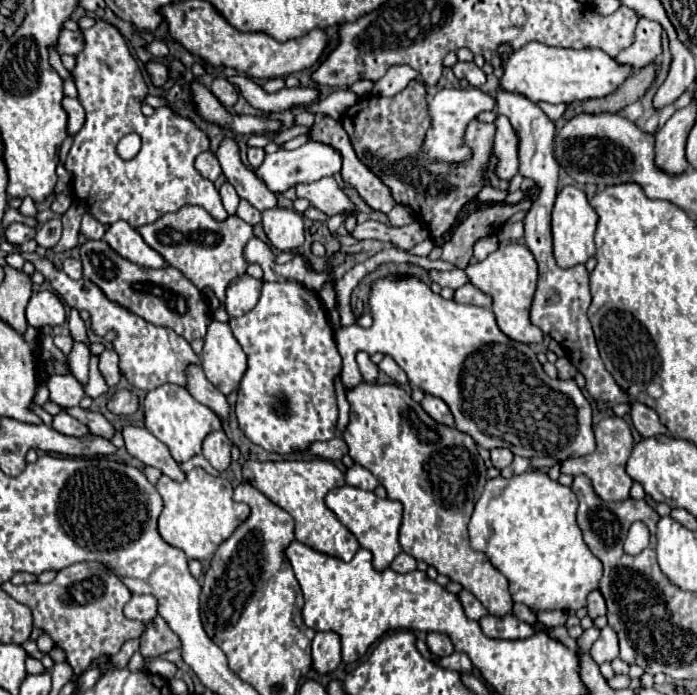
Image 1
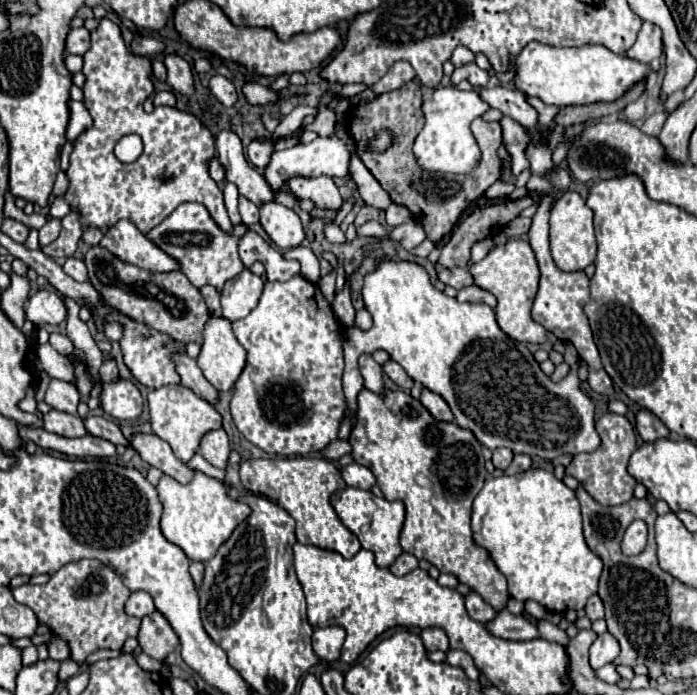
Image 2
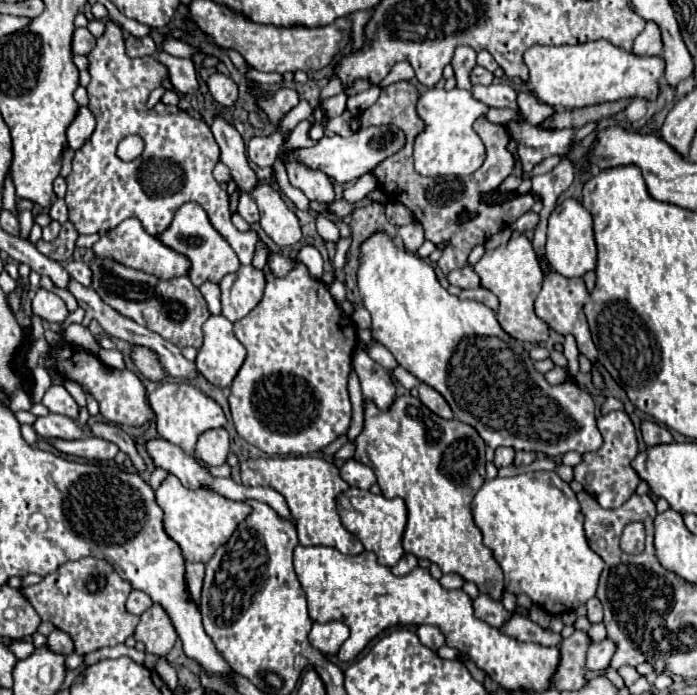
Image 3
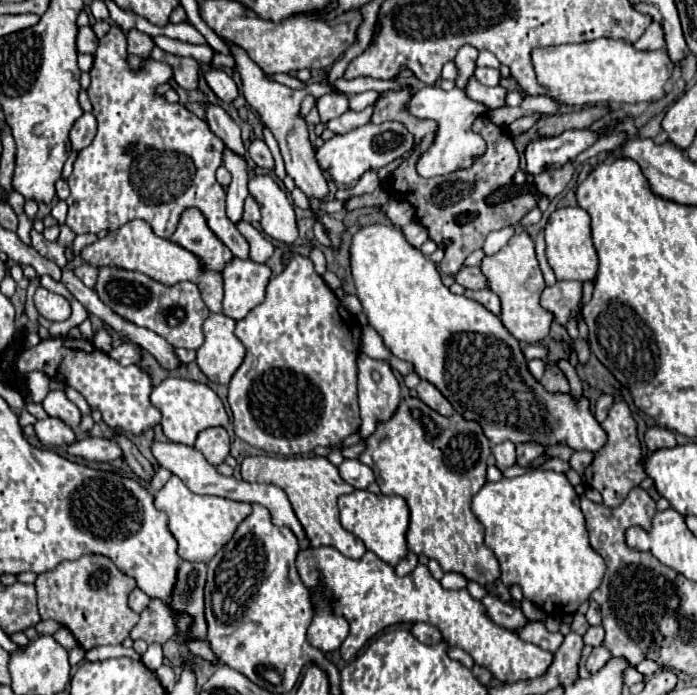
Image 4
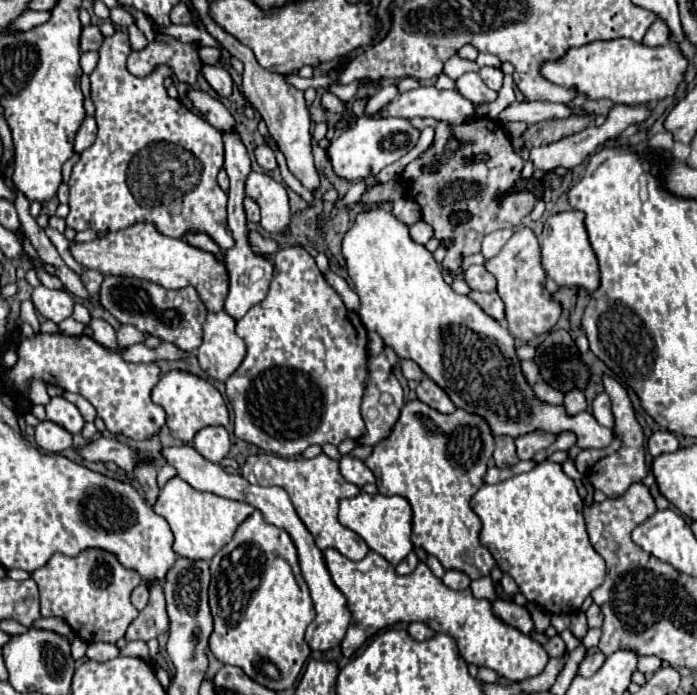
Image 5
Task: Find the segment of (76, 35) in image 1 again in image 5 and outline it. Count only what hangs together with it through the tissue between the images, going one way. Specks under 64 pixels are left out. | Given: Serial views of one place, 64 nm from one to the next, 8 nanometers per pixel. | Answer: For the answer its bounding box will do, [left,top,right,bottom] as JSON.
[80,26,104,52]

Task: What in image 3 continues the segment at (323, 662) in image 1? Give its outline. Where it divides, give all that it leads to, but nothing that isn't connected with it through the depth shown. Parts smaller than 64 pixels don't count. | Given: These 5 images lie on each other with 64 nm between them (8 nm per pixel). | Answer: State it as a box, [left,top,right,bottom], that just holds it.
[308,620,348,654]

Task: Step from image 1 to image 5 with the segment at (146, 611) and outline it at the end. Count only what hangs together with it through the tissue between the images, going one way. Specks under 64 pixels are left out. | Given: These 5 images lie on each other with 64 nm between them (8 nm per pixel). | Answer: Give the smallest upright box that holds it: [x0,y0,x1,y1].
[132,584,148,610]

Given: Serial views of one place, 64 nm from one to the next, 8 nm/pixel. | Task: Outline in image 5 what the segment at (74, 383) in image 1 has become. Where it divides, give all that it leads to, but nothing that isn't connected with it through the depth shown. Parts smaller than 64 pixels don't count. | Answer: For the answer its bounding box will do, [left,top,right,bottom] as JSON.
[46,396,84,434]

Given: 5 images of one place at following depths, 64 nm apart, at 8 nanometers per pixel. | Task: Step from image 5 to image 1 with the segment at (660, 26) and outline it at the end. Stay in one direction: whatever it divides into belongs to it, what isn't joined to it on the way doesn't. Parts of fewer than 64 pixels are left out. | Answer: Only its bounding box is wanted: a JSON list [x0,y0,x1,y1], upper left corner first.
[618,18,662,68]

